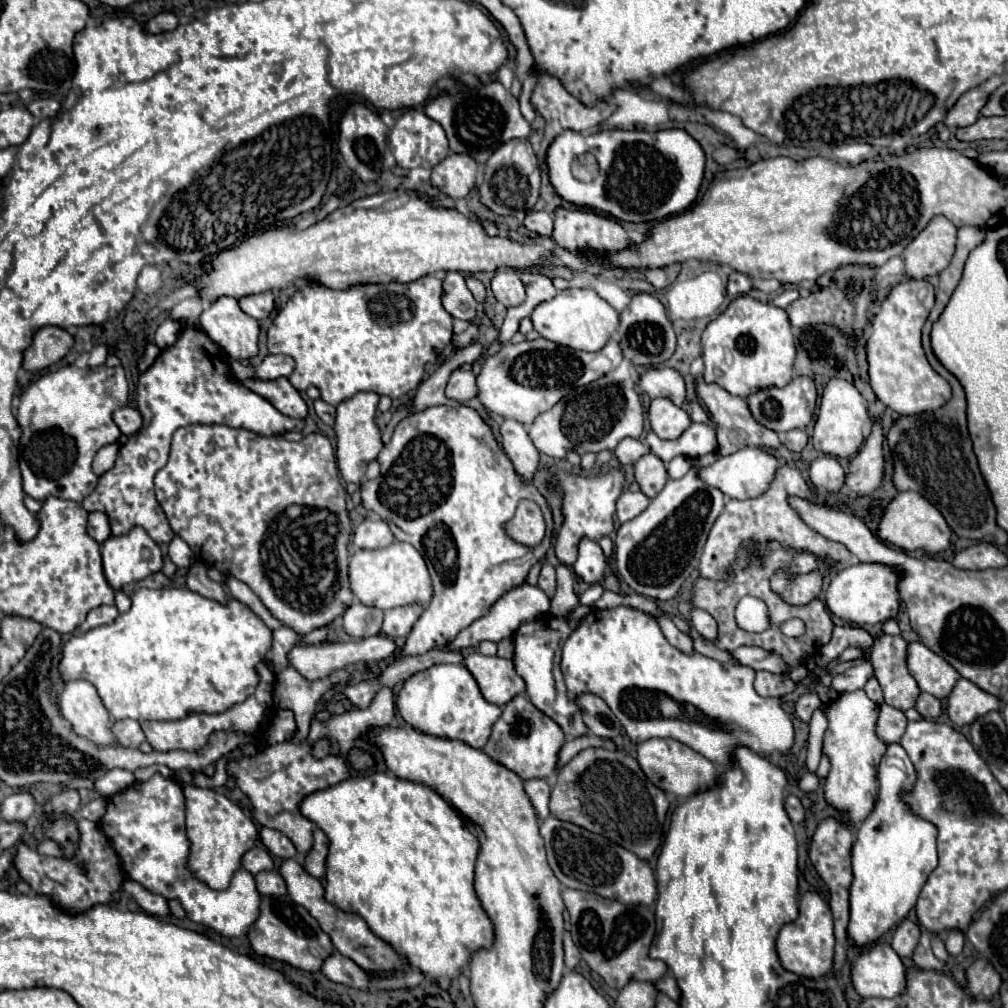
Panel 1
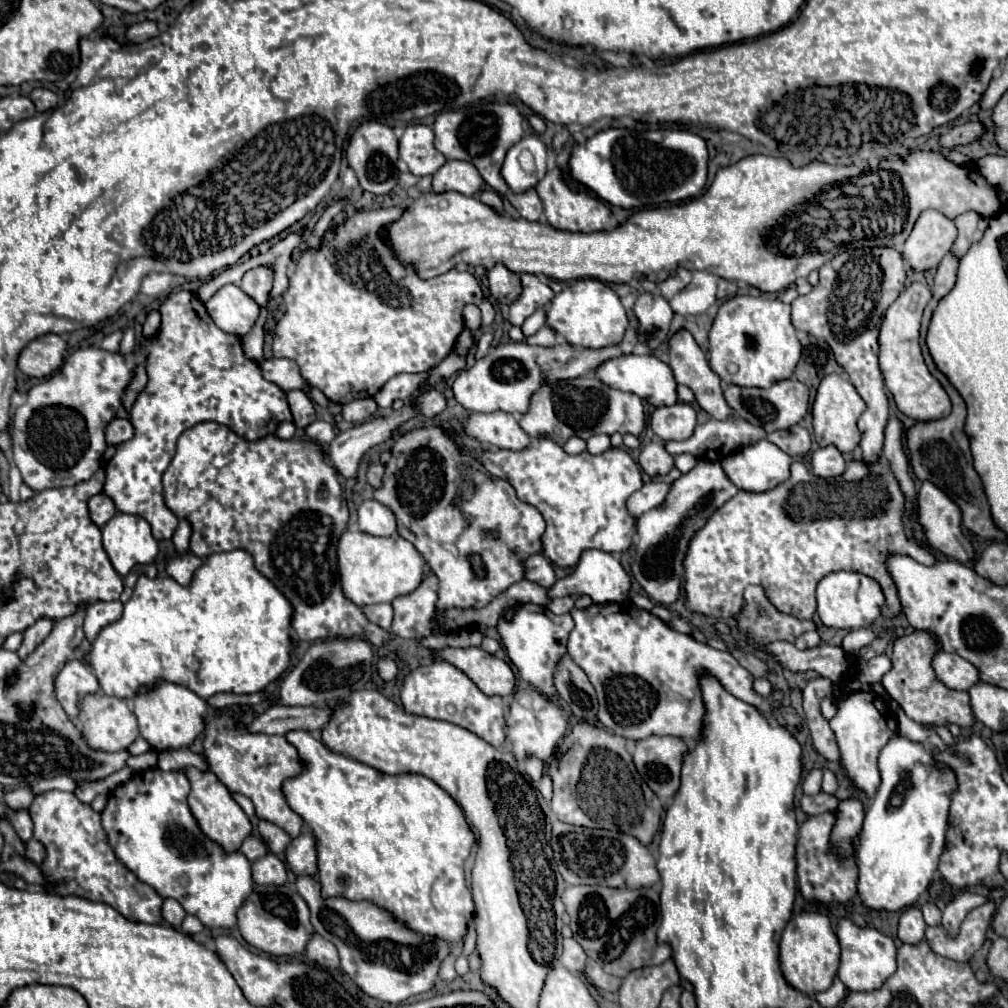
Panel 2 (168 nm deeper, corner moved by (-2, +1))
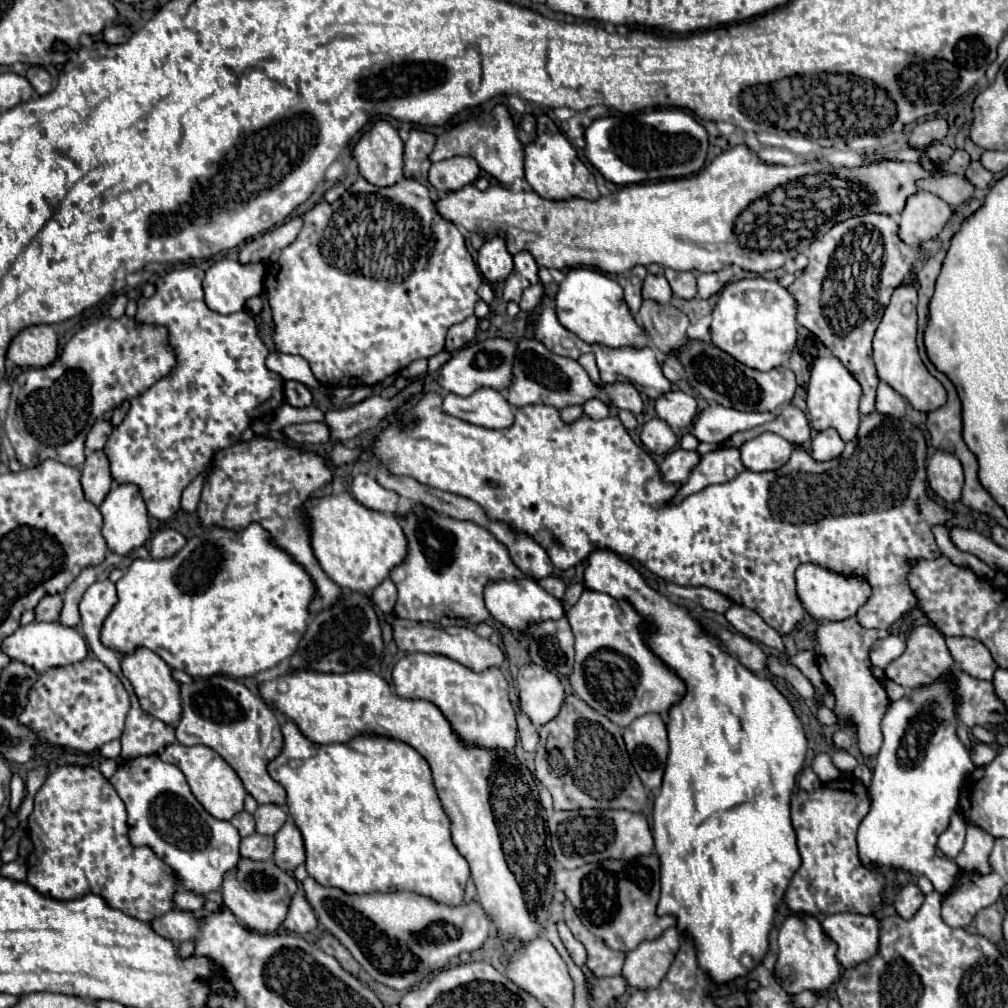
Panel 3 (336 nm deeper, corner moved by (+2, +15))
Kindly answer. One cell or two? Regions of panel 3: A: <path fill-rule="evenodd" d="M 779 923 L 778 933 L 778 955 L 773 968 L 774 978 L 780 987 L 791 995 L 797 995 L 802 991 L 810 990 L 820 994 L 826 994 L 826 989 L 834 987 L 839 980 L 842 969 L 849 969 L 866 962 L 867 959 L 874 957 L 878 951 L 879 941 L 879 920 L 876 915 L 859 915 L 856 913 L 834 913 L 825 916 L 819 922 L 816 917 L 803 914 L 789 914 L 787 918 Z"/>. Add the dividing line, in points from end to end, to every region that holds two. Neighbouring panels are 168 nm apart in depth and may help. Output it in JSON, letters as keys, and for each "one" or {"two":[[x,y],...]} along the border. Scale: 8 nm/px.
{"A":{"two":[[821,922],[820,925],[823,932],[836,946],[835,957],[842,968]]}}

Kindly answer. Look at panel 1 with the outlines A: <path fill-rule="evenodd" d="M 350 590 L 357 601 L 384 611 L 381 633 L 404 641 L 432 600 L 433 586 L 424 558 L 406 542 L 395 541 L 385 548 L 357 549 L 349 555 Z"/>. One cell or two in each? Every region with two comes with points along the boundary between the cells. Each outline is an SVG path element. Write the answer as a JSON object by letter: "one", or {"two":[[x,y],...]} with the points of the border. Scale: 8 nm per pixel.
{"A":{"two":[[423,607],[419,603],[408,603],[388,608],[384,611]]}}

